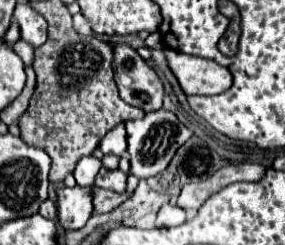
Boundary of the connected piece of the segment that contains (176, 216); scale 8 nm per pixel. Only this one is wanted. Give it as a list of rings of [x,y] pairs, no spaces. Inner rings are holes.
[[[165,204],[157,214],[157,228],[171,228],[185,222],[185,210]]]

